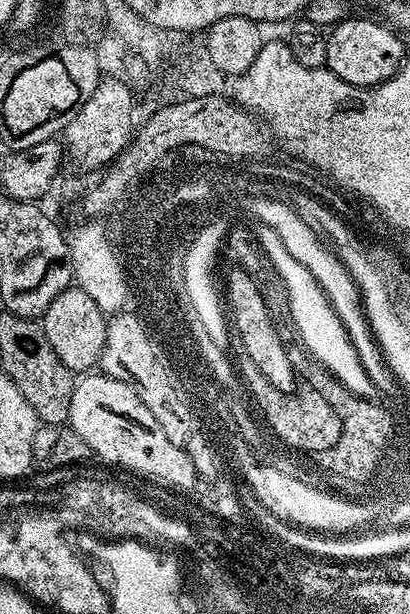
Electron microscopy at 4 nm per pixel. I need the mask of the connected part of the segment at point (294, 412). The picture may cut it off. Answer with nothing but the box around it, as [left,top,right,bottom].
[234,350,340,453]

